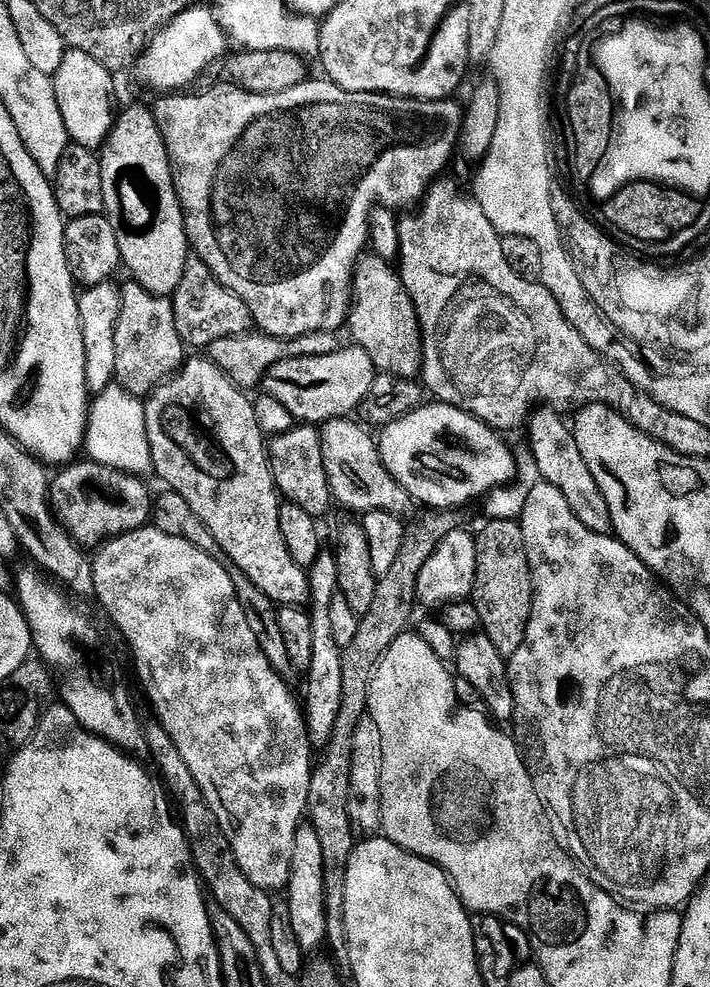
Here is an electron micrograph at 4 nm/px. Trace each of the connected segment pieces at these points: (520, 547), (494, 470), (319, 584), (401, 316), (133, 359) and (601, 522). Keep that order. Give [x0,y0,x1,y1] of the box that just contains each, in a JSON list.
[[470,520,532,660],[378,402,516,510],[302,550,342,750],[347,254,426,380],[114,282,186,398],[526,410,613,535]]

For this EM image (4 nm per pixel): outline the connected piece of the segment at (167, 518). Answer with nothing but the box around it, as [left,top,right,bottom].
[150,490,293,673]

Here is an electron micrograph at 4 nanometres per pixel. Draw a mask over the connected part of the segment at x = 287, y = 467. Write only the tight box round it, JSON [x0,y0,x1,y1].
[267,426,333,518]

